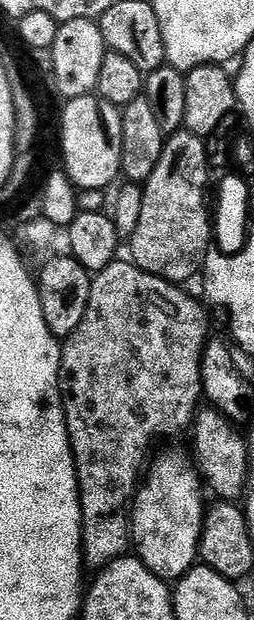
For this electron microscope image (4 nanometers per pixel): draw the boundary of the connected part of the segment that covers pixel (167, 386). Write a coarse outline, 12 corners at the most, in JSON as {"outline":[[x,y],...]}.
{"outline":[[116,259],[61,345],[83,551],[128,552],[151,440],[205,397],[207,313]]}

